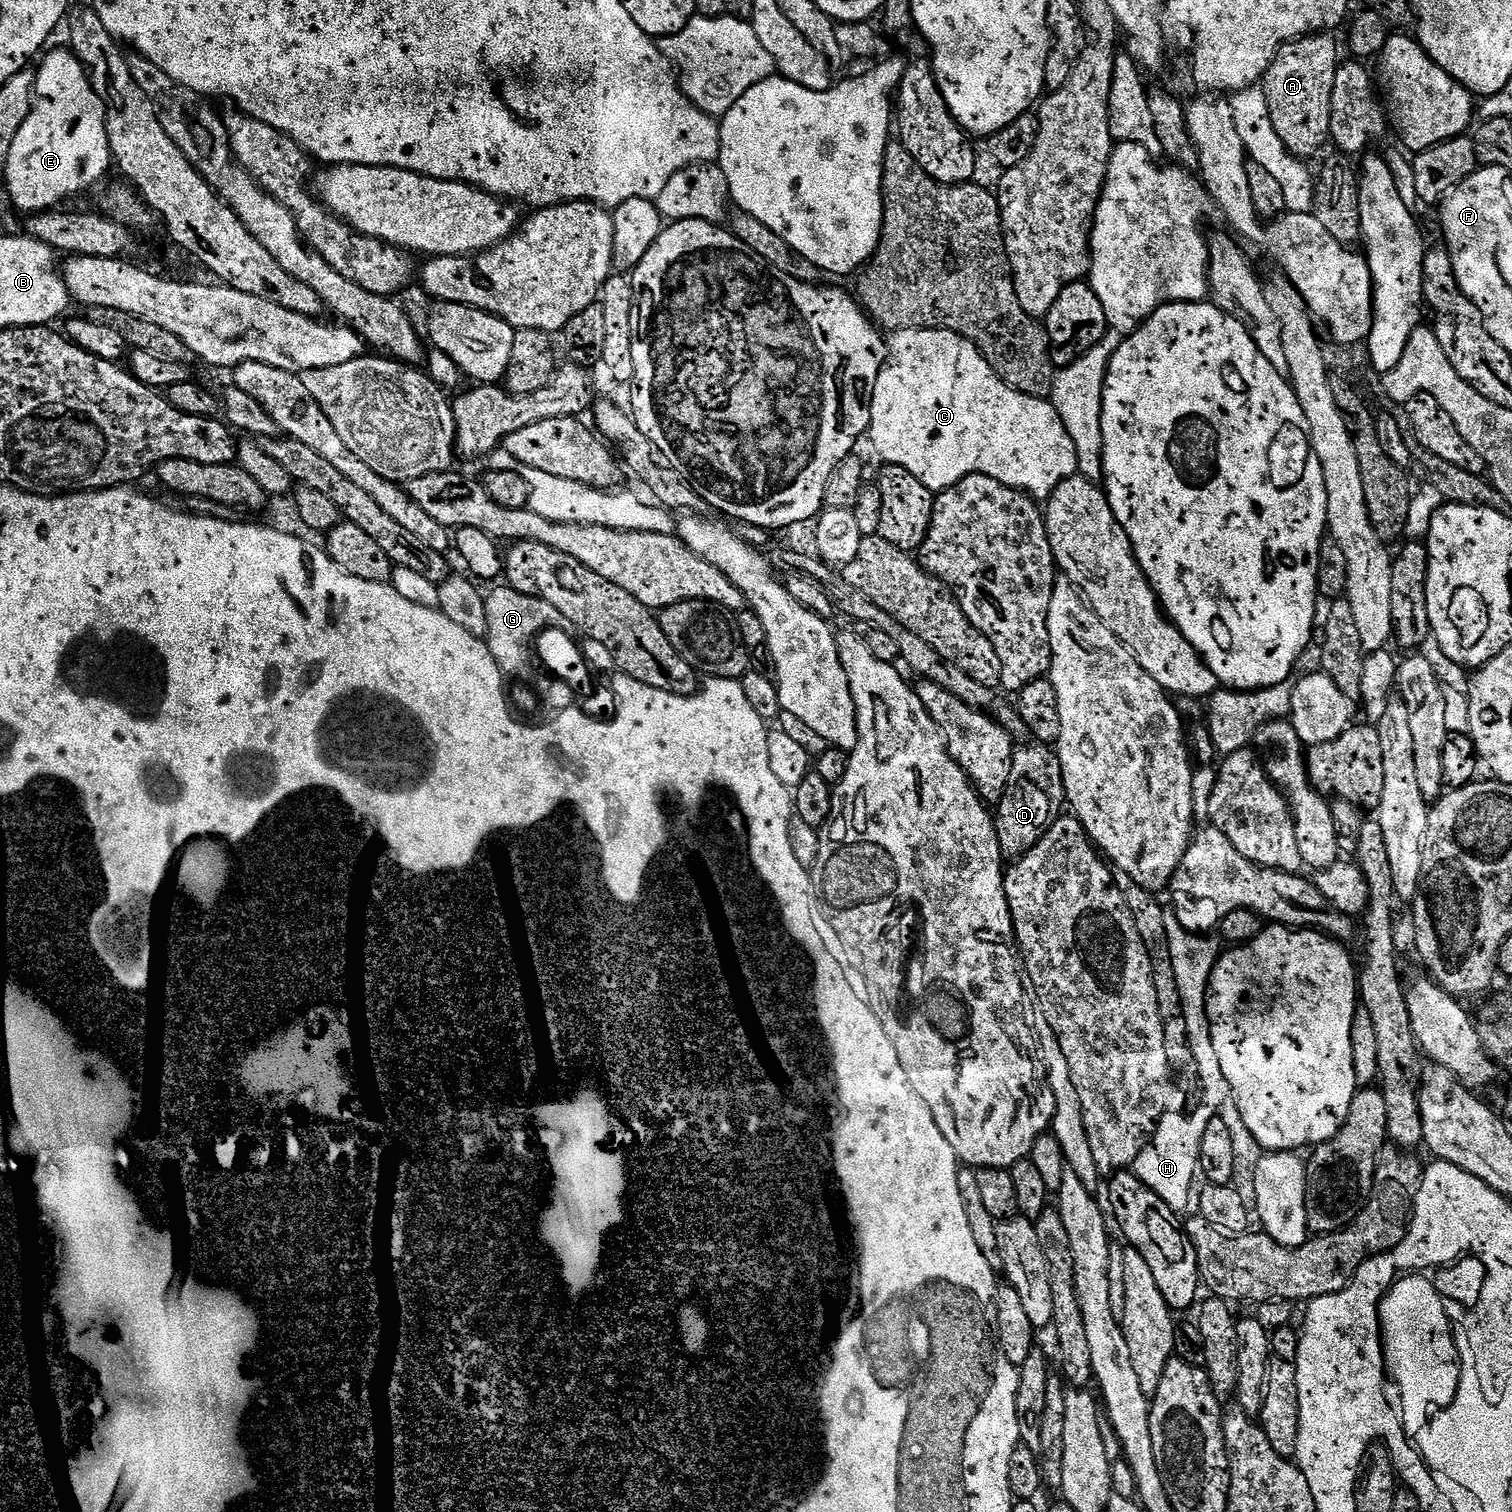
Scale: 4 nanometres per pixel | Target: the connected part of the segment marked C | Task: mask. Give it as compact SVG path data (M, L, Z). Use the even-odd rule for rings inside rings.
M897 328L887 337L884 369L878 374L878 382L872 394L872 426L870 437L876 452L884 464L902 466L922 482L933 494L939 494L953 486L962 478L981 472L1011 488L1019 488L1033 498L1047 498L1062 481L1077 475L1076 451L1074 442L1070 442L1070 434L1066 434L1066 426L1062 426L1062 418L1058 418L1058 410L1047 399L1022 394L1016 388L1011 388L990 366L990 362L965 336L959 336L945 328Z

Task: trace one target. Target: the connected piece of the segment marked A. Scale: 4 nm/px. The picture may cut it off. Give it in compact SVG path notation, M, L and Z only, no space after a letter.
M1309 34L1281 44L1262 81L1268 113L1278 138L1282 138L1284 145L1301 158L1314 155L1330 140L1334 78L1342 60L1336 53L1336 40L1332 36L1335 35Z

